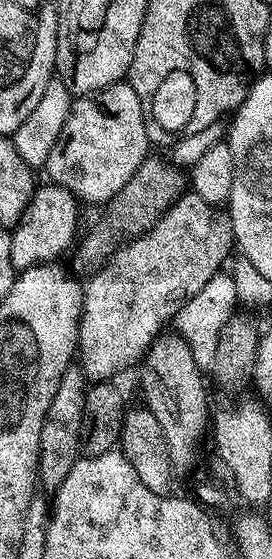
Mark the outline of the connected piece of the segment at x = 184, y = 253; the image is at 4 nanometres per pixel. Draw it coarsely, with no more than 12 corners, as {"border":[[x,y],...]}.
{"border":[[190,190],[82,289],[91,382],[134,369],[228,263],[230,215]]}

